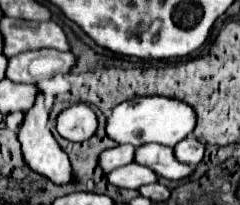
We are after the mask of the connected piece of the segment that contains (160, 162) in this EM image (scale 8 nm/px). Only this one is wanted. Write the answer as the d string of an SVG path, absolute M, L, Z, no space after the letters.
M142 144L140 148L136 148L134 162L148 166L158 176L168 178L168 180L180 180L194 172L194 168L190 168L186 164L178 164L172 148L160 146L160 144Z

